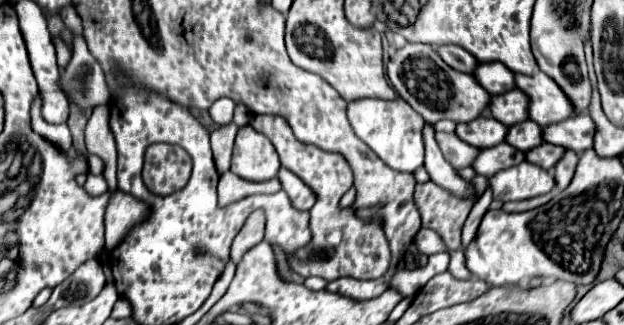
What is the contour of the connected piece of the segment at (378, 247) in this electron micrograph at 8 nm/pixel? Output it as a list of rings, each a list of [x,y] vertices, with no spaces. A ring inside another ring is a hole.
[[[272,114],[253,115],[250,124],[258,132],[262,132],[272,146],[276,148],[280,162],[284,168],[294,172],[302,182],[306,182],[314,194],[316,194],[316,204],[310,210],[310,230],[312,230],[312,242],[298,252],[298,256],[290,256],[288,262],[294,272],[300,276],[320,276],[328,282],[344,276],[352,276],[358,280],[374,280],[382,278],[392,262],[392,252],[388,248],[388,240],[384,236],[384,226],[382,220],[362,220],[356,216],[354,208],[340,208],[338,206],[342,196],[353,186],[352,170],[343,156],[338,152],[326,152],[322,148],[316,148],[312,144],[304,144],[296,140],[292,134],[290,124],[282,116],[272,116]],[[332,230],[342,232],[342,240],[338,246],[332,246],[328,242],[328,236]]]

